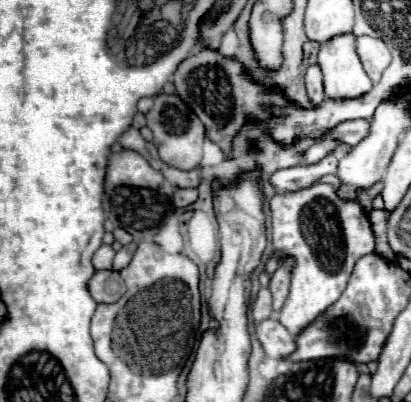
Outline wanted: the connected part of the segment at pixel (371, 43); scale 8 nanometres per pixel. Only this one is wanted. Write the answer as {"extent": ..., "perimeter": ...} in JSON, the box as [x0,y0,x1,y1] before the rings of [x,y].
{"extent":[356,36,392,82],"perimeter":[[[358,36],[356,38],[356,54],[366,70],[366,74],[370,76],[372,82],[378,82],[382,72],[388,68],[392,54],[386,48],[386,44],[378,38],[372,36]]]}

